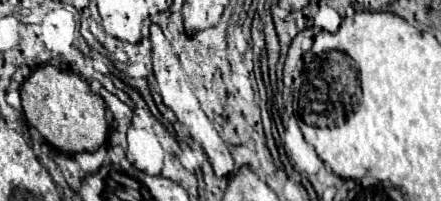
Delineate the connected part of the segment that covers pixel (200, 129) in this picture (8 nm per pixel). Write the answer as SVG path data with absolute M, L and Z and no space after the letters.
M157 24L151 26L151 44L153 44L153 72L155 72L155 78L157 78L157 86L159 86L159 92L163 96L163 102L167 108L171 108L177 116L177 120L189 128L189 134L191 138L203 146L203 150L207 152L209 156L209 162L215 170L217 176L229 176L229 172L233 170L233 158L229 154L229 148L225 146L225 142L221 140L221 136L217 134L217 130L213 128L213 124L209 122L209 118L205 116L205 112L201 110L191 86L187 84L187 78L185 78L185 72L181 68L181 62L177 58L177 54L173 52L169 40L163 36L161 28Z

